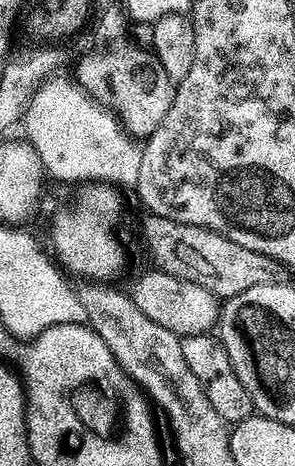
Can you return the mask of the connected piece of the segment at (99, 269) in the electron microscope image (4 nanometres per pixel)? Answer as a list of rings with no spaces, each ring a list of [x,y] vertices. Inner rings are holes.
[[[89,188],[85,194],[85,203],[81,208],[75,210],[61,210],[53,218],[53,246],[57,249],[56,257],[60,263],[68,270],[68,268],[81,274],[87,280],[113,280],[120,270],[121,265],[125,262],[125,250],[121,247],[117,240],[116,234],[113,232],[111,220],[117,214],[117,198],[105,188]]]

